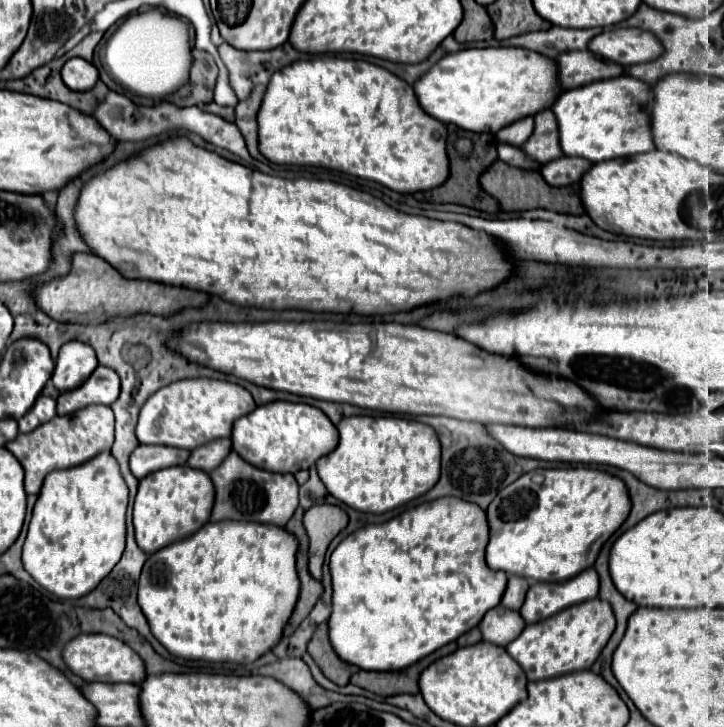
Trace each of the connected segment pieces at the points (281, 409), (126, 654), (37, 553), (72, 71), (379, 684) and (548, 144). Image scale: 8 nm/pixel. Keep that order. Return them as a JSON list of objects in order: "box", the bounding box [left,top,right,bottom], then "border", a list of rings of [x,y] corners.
[{"box":[232,401,338,473],"border":[[[272,401],[234,421],[232,449],[254,467],[272,473],[296,473],[310,469],[322,455],[338,445],[338,431],[332,421],[316,407],[306,403]]]},{"box":[62,633,144,683],"border":[[[92,633],[92,635],[78,635],[64,645],[62,659],[72,673],[82,677],[84,681],[104,681],[104,683],[140,683],[144,679],[144,663],[142,659],[120,639]]]},{"box":[22,451,128,599],"border":[[[106,451],[90,463],[46,475],[22,547],[24,569],[46,591],[62,599],[88,595],[120,561],[126,545],[128,487]]]},{"box":[62,57,98,91],"border":[[[74,57],[64,63],[62,79],[72,91],[88,91],[98,81],[98,69],[90,61]]]},{"box":[350,657,434,695],"border":[[[424,657],[418,663],[402,669],[402,671],[388,671],[388,673],[380,673],[380,671],[358,671],[352,675],[350,683],[368,689],[372,693],[378,695],[398,695],[398,693],[418,693],[418,677],[420,673],[432,663],[434,659]]]},{"box":[520,109,564,163],"border":[[[550,109],[538,111],[534,115],[534,133],[530,135],[530,139],[526,143],[520,145],[522,153],[534,161],[534,163],[548,163],[552,159],[562,157],[564,153],[560,151],[560,143],[558,143],[558,135],[556,135],[556,117],[552,115]]]}]

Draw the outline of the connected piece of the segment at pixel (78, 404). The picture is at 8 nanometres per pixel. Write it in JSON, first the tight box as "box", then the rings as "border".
{"box":[58,367,120,415],"border":[[[96,367],[92,377],[74,391],[62,393],[58,397],[58,415],[70,415],[86,405],[112,405],[120,393],[120,379],[116,371],[108,367]]]}

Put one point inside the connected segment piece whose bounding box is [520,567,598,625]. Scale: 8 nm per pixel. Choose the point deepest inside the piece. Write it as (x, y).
(543, 600)

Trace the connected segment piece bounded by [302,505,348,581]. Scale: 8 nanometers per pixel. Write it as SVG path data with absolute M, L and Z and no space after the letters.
M316 505L304 513L304 529L308 535L308 569L314 579L322 577L324 553L330 541L348 525L348 515L336 505Z

